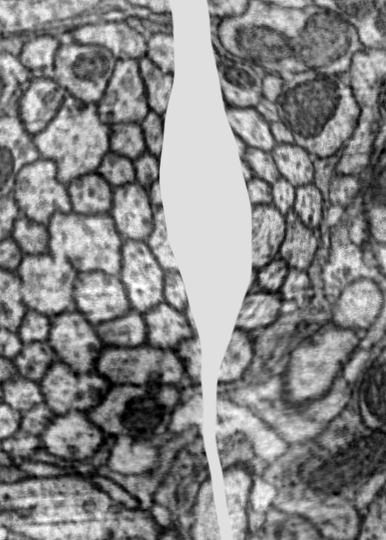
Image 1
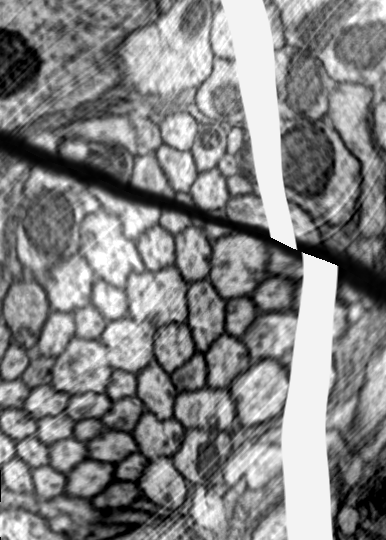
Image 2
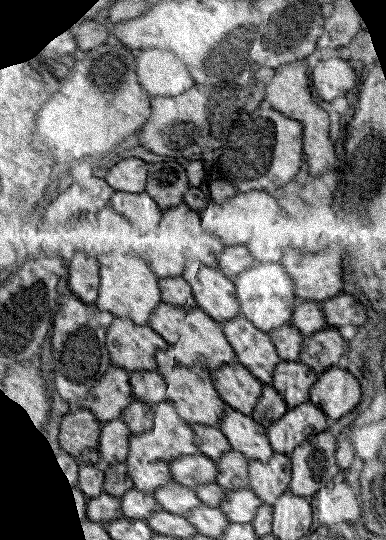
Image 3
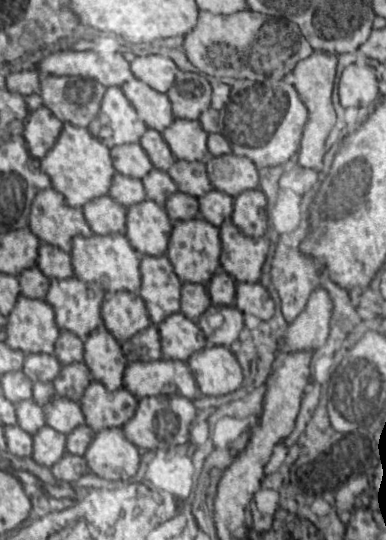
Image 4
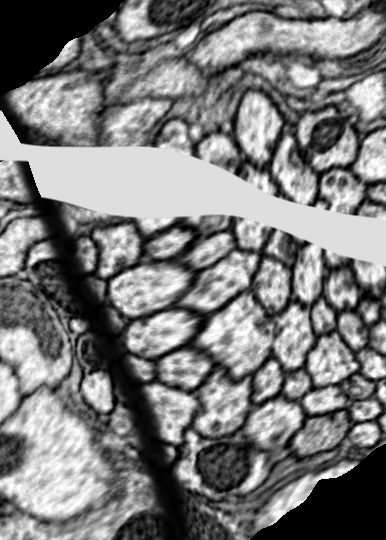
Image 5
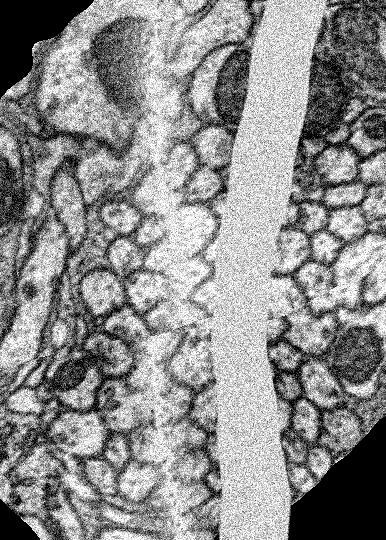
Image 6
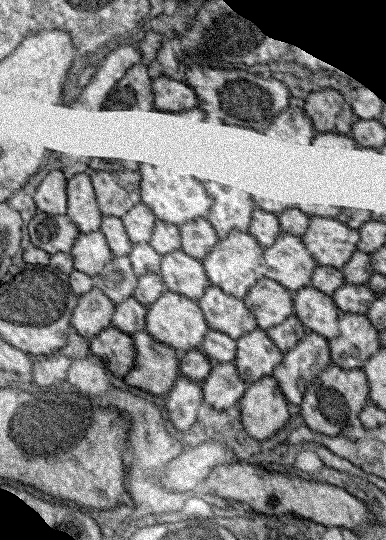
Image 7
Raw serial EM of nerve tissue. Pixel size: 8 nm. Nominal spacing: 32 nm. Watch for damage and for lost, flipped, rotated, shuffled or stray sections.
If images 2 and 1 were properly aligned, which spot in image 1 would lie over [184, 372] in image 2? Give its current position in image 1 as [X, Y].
[114, 327]

